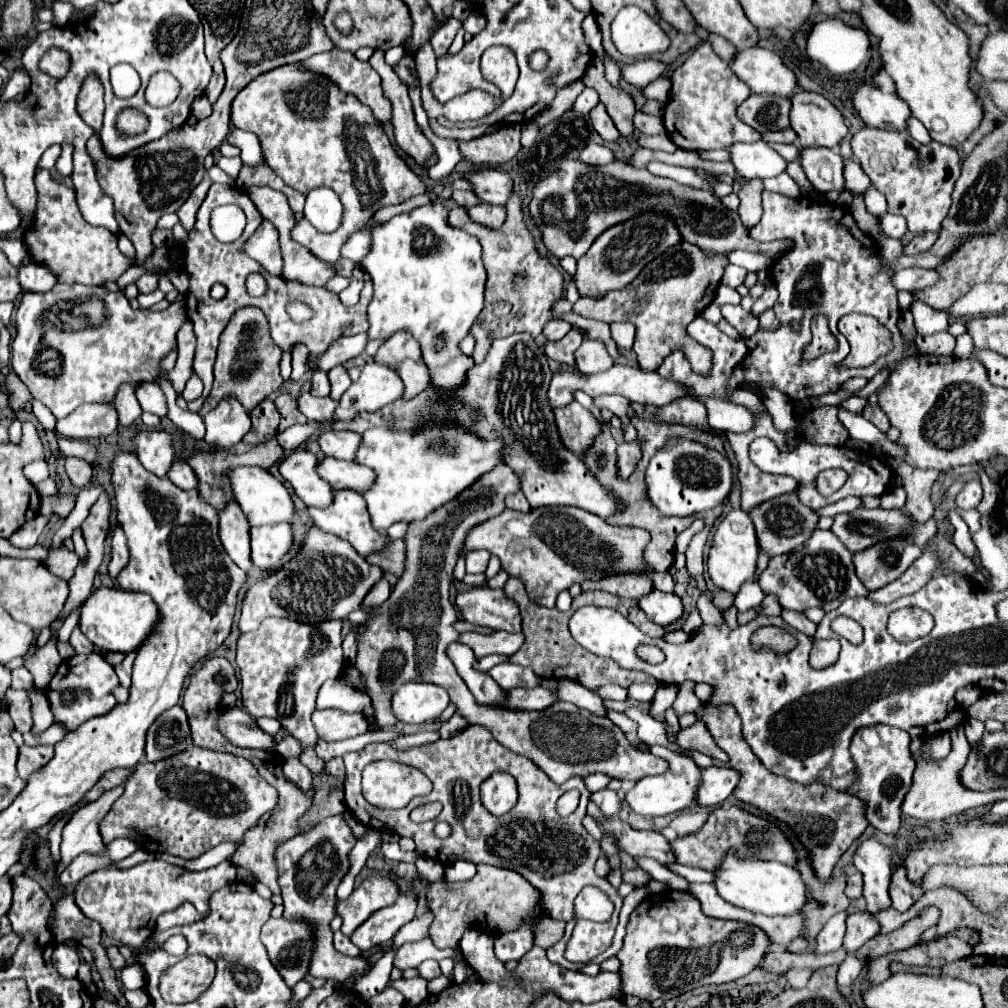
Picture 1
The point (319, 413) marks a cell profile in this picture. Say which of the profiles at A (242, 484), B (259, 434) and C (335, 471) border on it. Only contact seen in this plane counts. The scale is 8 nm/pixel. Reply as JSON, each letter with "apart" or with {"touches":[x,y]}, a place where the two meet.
{"A":"apart","B":"apart","C":"apart"}

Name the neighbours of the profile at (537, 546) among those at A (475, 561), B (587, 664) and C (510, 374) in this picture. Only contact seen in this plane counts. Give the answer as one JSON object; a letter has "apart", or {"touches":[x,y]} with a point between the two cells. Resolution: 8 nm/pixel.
{"A":{"touches":[479,549]},"B":{"touches":[527,593]},"C":{"touches":[570,505]}}

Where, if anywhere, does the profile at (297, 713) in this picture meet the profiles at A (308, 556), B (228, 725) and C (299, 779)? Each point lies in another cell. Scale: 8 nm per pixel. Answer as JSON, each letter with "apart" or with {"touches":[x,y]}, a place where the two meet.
{"A":{"touches":[293,620]},"B":{"touches":[249,713]},"C":{"touches":[308,769]}}

